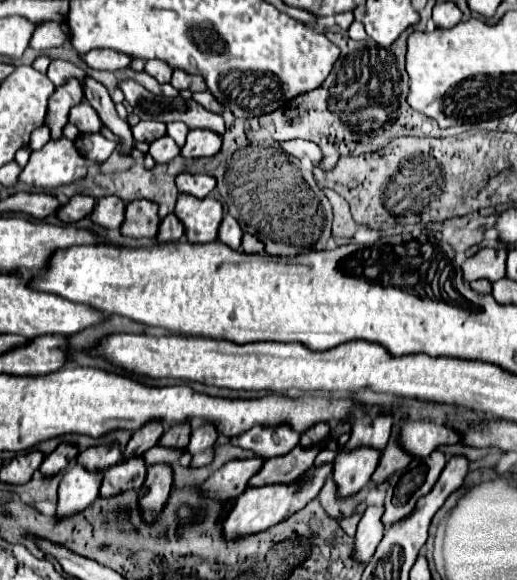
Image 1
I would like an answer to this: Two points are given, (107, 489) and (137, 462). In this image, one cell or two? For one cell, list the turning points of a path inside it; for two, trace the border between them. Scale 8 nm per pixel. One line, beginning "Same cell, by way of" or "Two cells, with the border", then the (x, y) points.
Same cell, by way of (113, 491)

